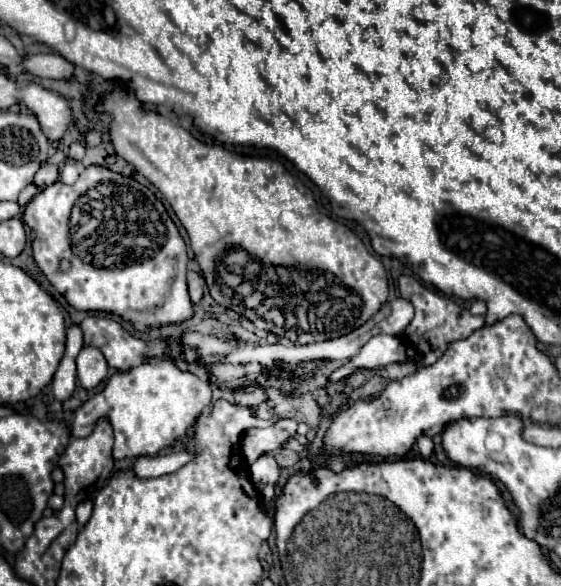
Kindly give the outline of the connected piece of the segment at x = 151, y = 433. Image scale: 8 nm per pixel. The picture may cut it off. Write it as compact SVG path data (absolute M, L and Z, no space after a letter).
M173 361L141 363L129 371L113 375L105 389L83 403L73 415L73 437L87 437L99 417L107 417L115 429L113 457L127 459L139 455L157 455L181 439L195 425L205 407L211 405L211 387L189 371L177 369Z

